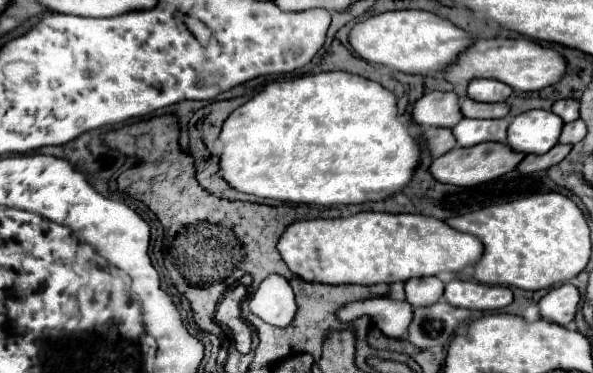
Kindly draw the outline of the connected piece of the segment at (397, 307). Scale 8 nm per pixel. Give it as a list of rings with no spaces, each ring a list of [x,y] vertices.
[[[370,299],[370,301],[356,301],[352,305],[344,305],[340,309],[340,319],[350,323],[358,319],[360,315],[370,315],[376,327],[392,337],[392,339],[404,339],[408,333],[408,327],[414,319],[414,309],[406,301],[394,301],[394,299]]]

